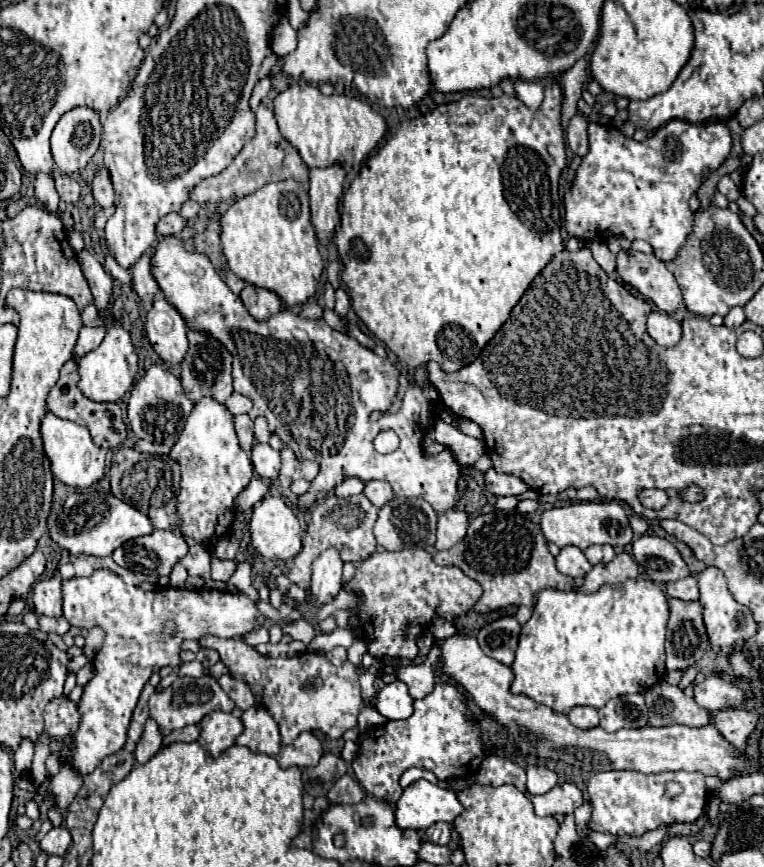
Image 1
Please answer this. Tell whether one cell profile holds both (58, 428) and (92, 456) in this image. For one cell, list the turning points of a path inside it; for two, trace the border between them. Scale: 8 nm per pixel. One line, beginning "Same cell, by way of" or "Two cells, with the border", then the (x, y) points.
Same cell, by way of (93, 455)

